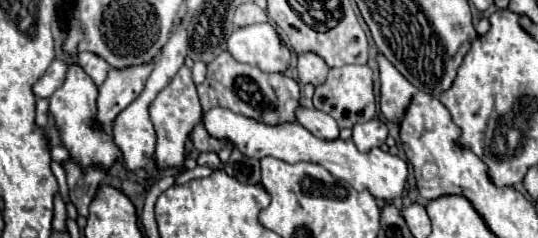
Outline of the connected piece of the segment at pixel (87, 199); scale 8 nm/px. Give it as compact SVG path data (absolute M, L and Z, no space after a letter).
M67 161L67 163L63 163L63 167L67 171L71 203L77 207L79 215L87 217L89 215L89 203L93 201L97 187L99 187L101 179L105 177L105 173L101 169L95 169L95 167L83 171L75 161Z

